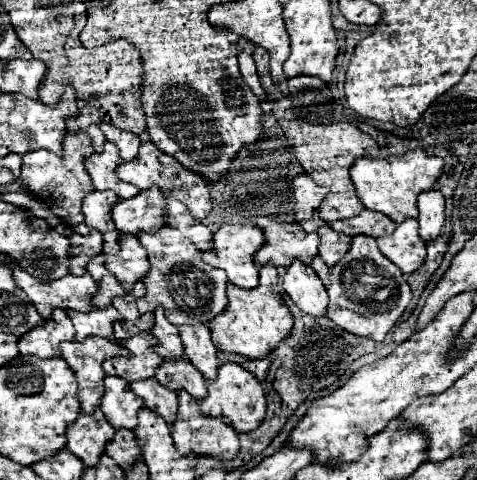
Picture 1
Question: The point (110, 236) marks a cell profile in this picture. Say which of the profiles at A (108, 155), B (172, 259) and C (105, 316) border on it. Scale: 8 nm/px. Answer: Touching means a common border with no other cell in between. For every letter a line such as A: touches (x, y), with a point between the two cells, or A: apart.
A: touches (107, 190)
B: apart
C: apart

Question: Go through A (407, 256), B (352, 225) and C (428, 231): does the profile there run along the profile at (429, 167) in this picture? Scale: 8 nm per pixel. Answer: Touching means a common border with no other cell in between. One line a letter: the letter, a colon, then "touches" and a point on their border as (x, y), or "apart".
A: touches (406, 219)
B: touches (381, 213)
C: touches (416, 200)

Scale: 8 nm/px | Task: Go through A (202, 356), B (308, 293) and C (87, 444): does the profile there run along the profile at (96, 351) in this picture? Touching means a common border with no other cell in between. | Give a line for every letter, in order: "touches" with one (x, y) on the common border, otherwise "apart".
A: apart
B: apart
C: touches (90, 412)

